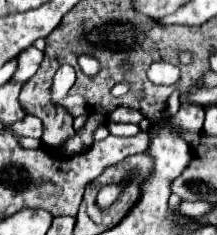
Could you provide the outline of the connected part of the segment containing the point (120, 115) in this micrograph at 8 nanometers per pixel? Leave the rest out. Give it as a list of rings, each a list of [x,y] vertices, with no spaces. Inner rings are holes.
[[[116,108],[116,110],[108,116],[108,120],[112,120],[112,122],[136,122],[136,124],[140,124],[140,122],[144,120],[144,116],[142,116],[138,110]]]

